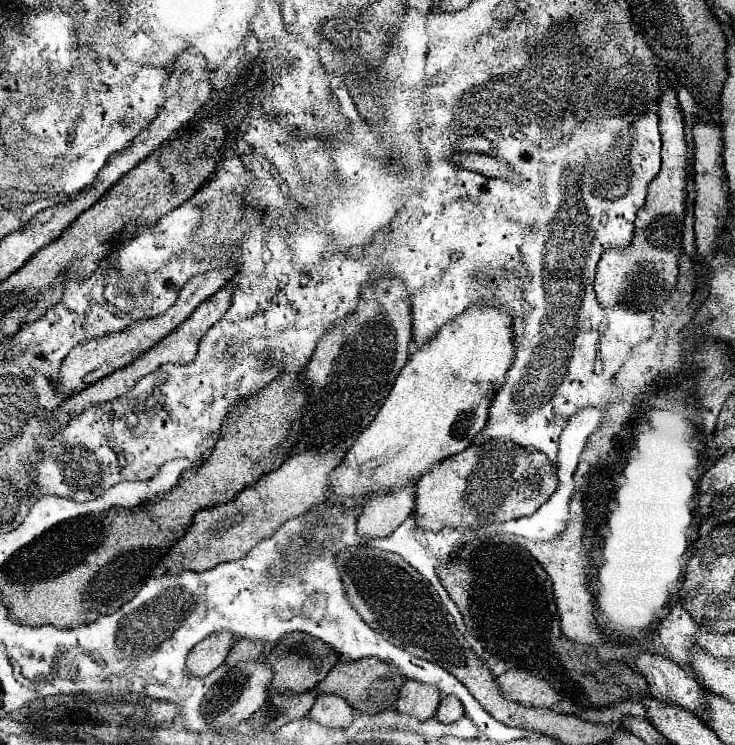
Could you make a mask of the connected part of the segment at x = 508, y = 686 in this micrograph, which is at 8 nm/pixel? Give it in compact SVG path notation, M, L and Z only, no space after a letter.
M509 669L497 677L497 683L501 685L505 697L523 705L551 707L561 701L557 691L547 681L537 679L531 671L525 669Z

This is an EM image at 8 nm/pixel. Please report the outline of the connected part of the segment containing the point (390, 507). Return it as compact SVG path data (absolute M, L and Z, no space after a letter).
M405 485L393 493L379 493L365 501L357 521L357 533L363 537L387 537L413 513L415 485Z

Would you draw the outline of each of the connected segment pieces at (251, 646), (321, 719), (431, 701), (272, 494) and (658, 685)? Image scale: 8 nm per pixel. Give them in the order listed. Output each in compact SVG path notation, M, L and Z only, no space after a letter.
M239 639L233 649L227 655L225 665L235 667L239 661L247 661L247 659L257 659L261 653L265 651L265 643L259 641L251 641L251 639Z
M319 693L309 717L327 727L347 727L353 719L353 707L343 697L333 697L331 693Z
M409 679L399 691L397 711L411 713L419 717L421 721L425 721L437 713L439 701L441 701L441 695L437 693L435 685L425 685L425 683Z
M339 445L329 451L301 451L285 465L281 465L281 469L265 475L263 479L259 479L259 483L243 489L237 499L197 513L189 531L171 547L171 551L161 559L161 563L171 575L177 575L183 569L207 571L219 563L245 557L257 543L271 537L285 521L301 517L317 505L327 503L331 471L341 465L343 459L345 449L341 449Z
M641 651L635 659L635 665L645 675L649 693L653 697L677 703L701 717L705 711L705 697L693 675L687 675L677 663L671 665L669 659L651 651Z

